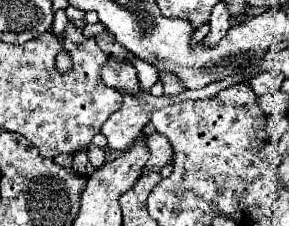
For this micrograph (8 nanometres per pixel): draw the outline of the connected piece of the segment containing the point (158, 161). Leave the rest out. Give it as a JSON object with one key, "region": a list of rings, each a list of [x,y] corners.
{"region":[[[159,133],[147,135],[147,149],[149,149],[149,159],[145,163],[145,171],[161,171],[161,167],[169,165],[173,161],[173,149],[167,137]]]}

